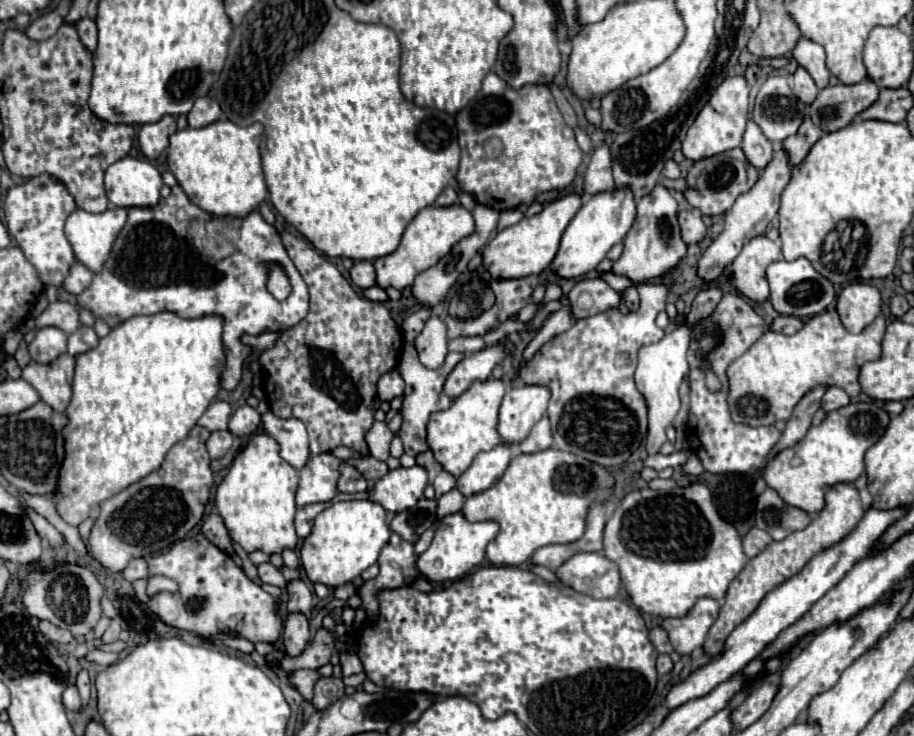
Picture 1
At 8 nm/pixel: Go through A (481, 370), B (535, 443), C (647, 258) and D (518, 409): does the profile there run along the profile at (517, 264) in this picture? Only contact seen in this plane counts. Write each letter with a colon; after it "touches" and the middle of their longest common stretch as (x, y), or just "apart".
A: apart
B: apart
C: apart
D: apart

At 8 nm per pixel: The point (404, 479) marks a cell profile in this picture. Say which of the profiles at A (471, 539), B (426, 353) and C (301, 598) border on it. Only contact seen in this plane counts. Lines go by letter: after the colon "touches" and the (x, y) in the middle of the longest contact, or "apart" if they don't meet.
A: apart
B: apart
C: apart

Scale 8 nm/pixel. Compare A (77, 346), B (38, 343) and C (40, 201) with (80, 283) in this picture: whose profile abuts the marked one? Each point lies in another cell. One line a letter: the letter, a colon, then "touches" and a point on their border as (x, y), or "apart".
A: apart
B: apart
C: touches (67, 274)

